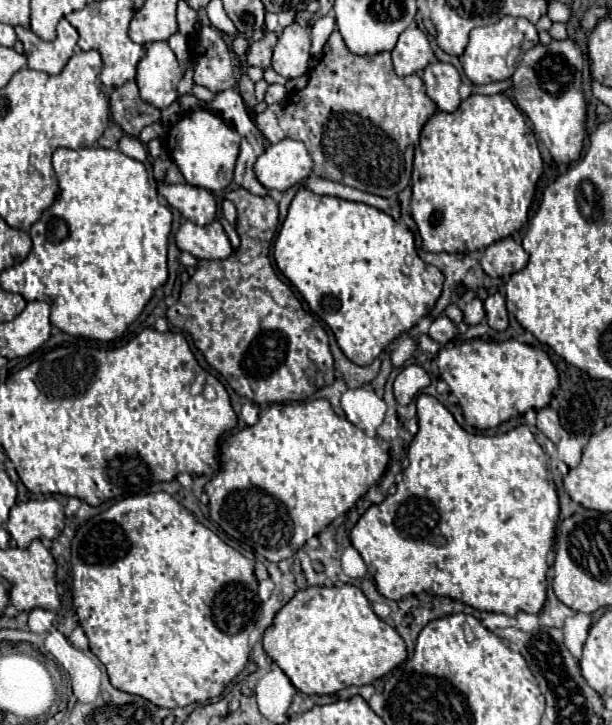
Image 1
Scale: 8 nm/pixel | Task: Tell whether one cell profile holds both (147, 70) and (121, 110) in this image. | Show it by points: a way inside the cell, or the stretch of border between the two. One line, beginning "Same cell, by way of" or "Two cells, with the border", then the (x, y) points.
Two cells, with the border (135, 79), (136, 84), (139, 88), (140, 98), (142, 98), (144, 102), (147, 102), (148, 104), (151, 104), (152, 106), (159, 108), (161, 111)

